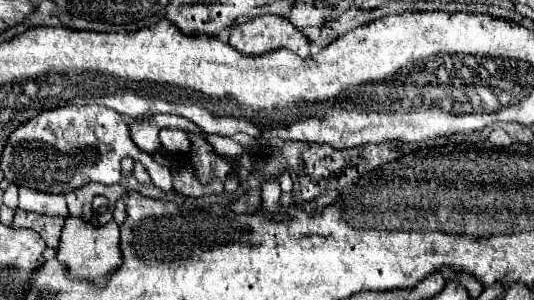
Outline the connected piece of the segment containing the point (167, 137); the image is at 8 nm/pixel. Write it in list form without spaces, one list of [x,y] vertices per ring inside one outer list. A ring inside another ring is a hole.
[[[164,128],[164,130],[160,130],[160,142],[174,156],[186,156],[190,152],[190,146],[192,146],[192,142],[188,138],[188,132],[176,130],[176,128]]]

